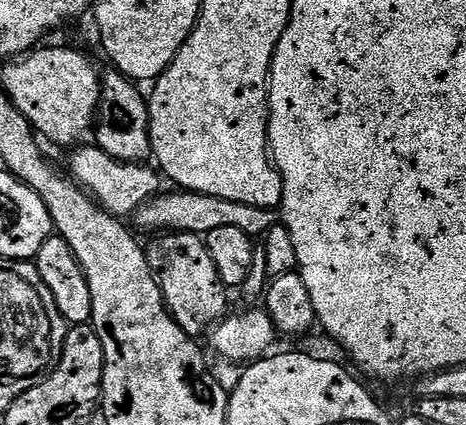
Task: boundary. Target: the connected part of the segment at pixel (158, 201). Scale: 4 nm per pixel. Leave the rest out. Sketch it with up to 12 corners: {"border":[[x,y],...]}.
{"border":[[185,190],[134,212],[137,231],[205,236],[236,226],[260,238],[275,209]]}

